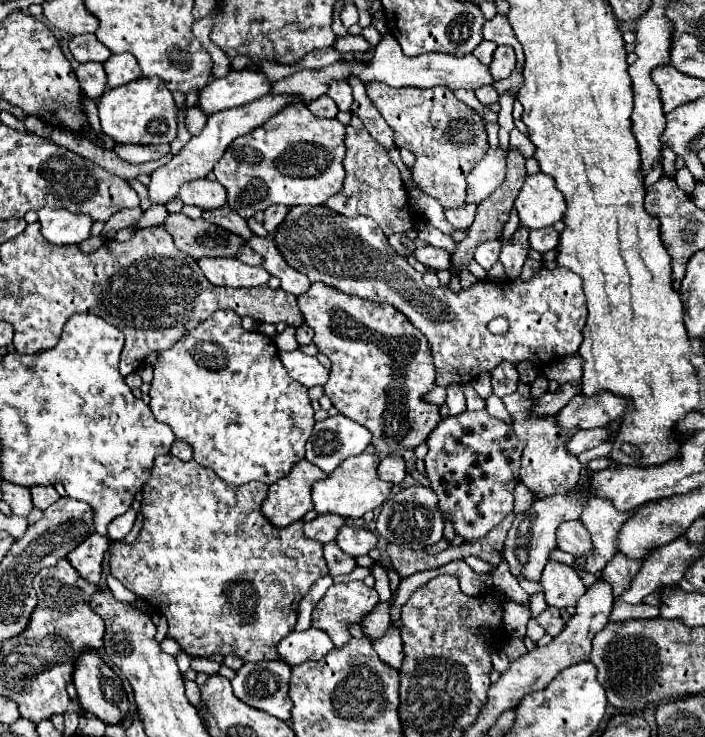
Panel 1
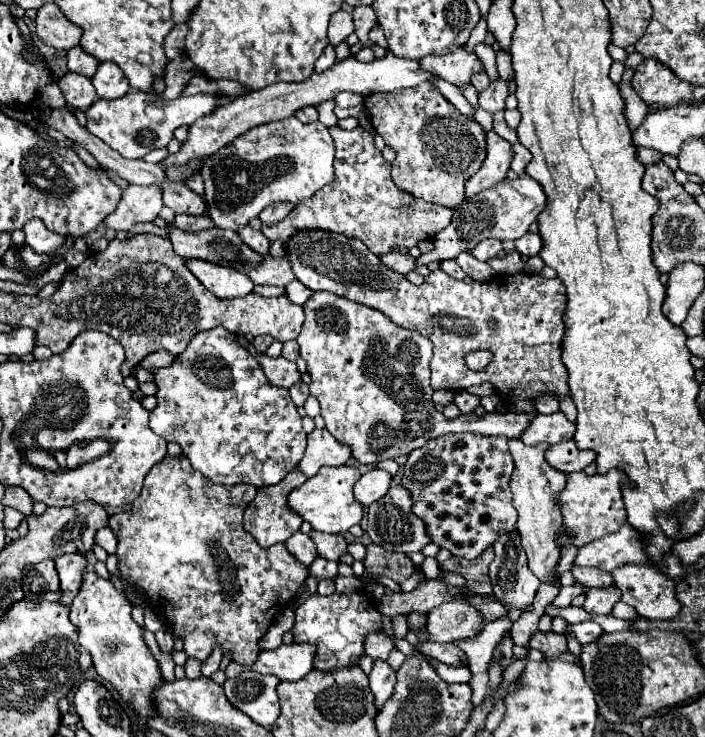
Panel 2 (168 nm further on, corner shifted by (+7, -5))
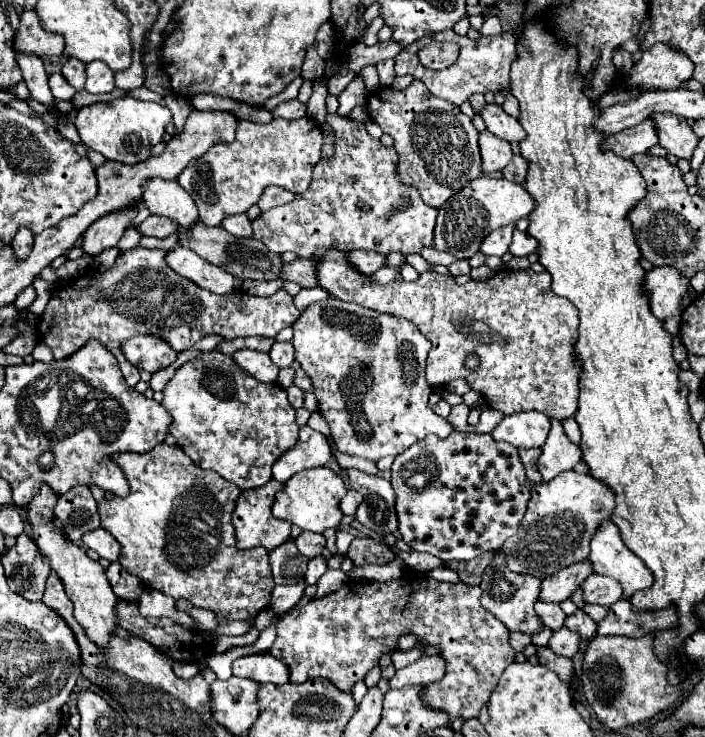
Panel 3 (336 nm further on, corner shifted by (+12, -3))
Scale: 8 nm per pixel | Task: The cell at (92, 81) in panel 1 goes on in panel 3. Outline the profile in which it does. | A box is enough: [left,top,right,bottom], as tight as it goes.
[50,73,76,101]

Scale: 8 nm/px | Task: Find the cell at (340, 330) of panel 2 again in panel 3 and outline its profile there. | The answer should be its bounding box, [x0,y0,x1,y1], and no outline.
[292,297,456,461]

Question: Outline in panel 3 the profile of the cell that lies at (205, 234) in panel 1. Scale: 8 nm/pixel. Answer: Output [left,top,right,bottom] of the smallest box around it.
[178,223,282,281]

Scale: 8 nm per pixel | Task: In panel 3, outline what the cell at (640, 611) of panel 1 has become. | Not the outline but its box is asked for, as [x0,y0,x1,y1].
[548,625,580,657]

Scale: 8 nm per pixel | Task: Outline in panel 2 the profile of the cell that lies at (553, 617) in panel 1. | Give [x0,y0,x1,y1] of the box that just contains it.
[529,633,567,659]

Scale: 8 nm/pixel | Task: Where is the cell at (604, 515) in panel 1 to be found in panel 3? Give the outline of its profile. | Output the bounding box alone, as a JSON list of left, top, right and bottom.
[534,601,566,631]

